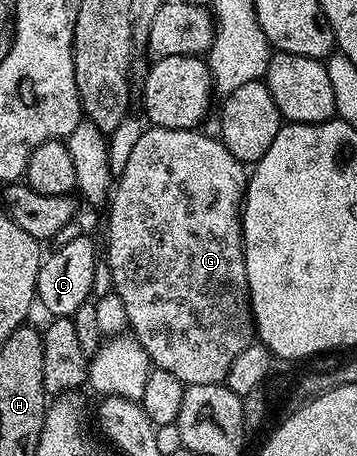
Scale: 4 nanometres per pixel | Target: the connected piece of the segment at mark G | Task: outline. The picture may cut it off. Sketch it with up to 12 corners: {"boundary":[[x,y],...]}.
{"boundary":[[140,131],[107,268],[147,359],[221,384],[253,342],[245,166]]}

